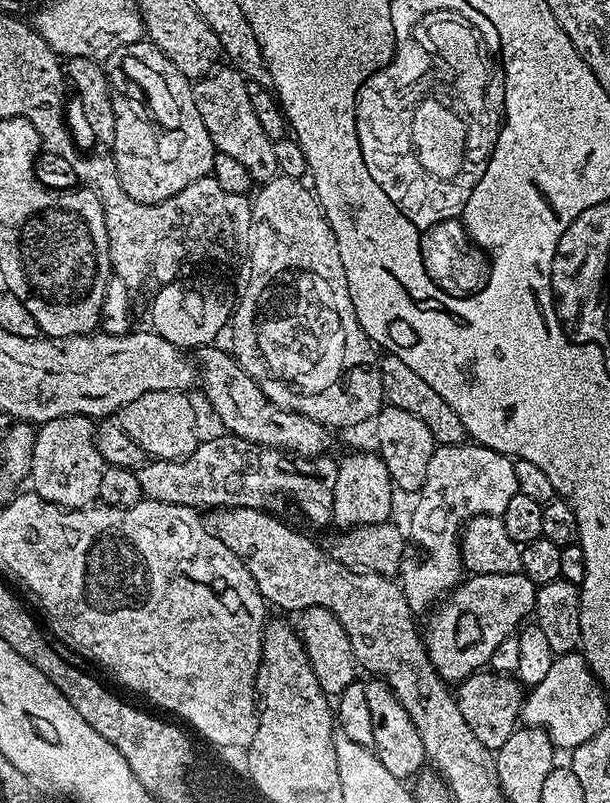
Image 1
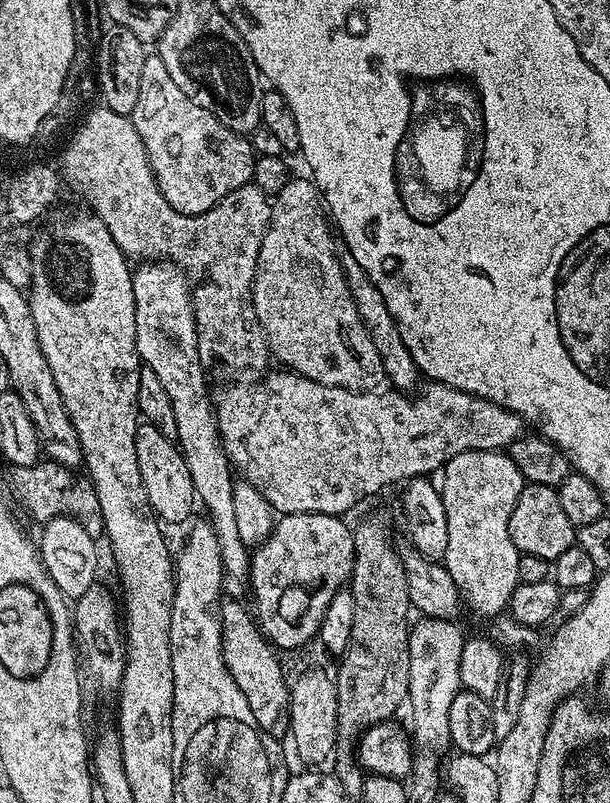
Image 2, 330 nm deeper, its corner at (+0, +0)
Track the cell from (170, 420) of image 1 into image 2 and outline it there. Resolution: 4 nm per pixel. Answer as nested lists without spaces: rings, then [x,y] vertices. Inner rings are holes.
[[[141,423],[136,430],[136,453],[138,470],[142,470],[142,486],[146,486],[146,498],[153,512],[165,525],[182,523],[191,514],[192,503],[195,505],[198,497],[190,470],[186,470],[184,455],[173,437],[162,434],[162,430],[152,424]]]

